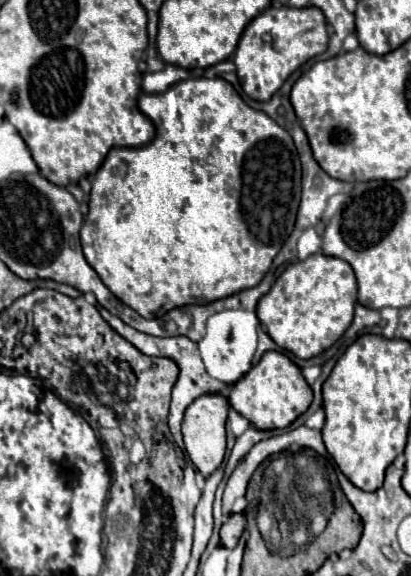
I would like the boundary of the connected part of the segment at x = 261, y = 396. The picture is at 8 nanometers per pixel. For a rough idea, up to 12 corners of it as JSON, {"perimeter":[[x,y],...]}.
{"perimeter":[[265,352],[229,392],[257,430],[287,428],[313,400],[301,370]]}

